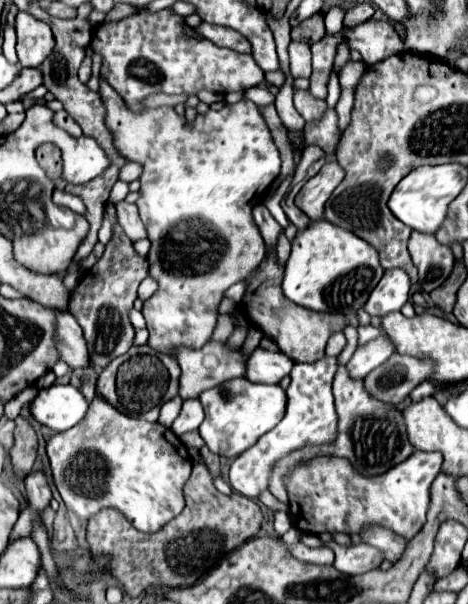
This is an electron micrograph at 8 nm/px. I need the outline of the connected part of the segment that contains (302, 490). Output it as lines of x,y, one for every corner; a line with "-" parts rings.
416,450
404,464
396,464
384,474
362,476
346,458
320,456
302,462
284,476
290,504
298,504
308,534
360,534
368,526
388,528
412,540
426,522
430,504
430,484
440,474
442,454

